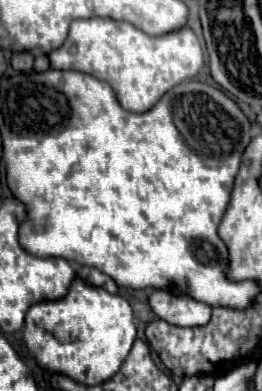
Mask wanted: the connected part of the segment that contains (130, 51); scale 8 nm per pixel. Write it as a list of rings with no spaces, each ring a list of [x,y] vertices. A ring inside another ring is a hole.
[[[88,18],[74,20],[66,42],[48,54],[50,68],[86,72],[102,82],[108,82],[116,94],[116,100],[128,112],[150,110],[162,94],[186,78],[194,78],[202,64],[202,48],[192,28],[182,26],[162,36],[150,36],[128,22],[112,18]]]

